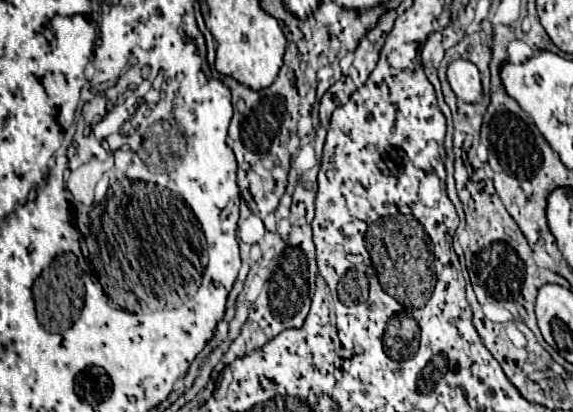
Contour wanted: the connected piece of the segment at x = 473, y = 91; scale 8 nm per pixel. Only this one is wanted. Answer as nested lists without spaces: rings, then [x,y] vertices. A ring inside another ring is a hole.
[[[457,59],[457,61],[449,63],[447,79],[449,79],[449,85],[455,91],[457,99],[461,99],[465,103],[477,103],[481,99],[479,69],[471,61]]]

